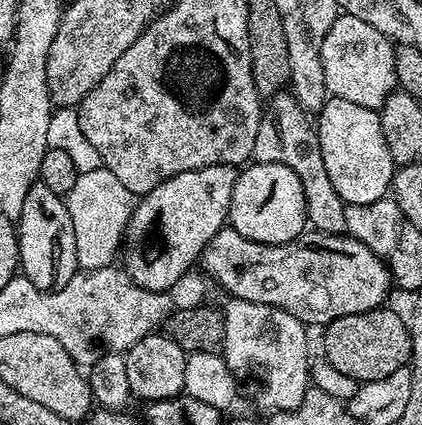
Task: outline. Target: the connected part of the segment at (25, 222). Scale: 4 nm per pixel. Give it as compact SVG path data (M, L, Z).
M37 183L26 191L26 203L16 225L16 238L20 247L20 269L34 287L61 289L70 283L78 271L78 256L75 254L74 226L67 210L65 198L43 183Z

